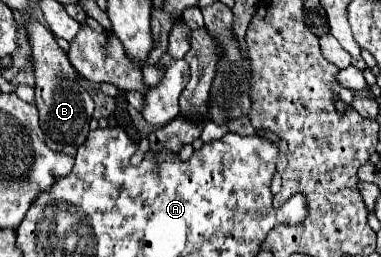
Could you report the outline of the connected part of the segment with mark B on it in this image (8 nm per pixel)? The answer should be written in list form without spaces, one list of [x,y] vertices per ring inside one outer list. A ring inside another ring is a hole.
[[[35,18],[27,22],[29,40],[33,48],[35,62],[35,104],[41,116],[41,128],[47,136],[47,146],[55,152],[63,152],[75,156],[79,146],[85,144],[89,134],[89,120],[93,114],[93,100],[89,92],[75,80],[75,70],[67,58],[67,52],[61,50],[55,36],[39,24]]]

